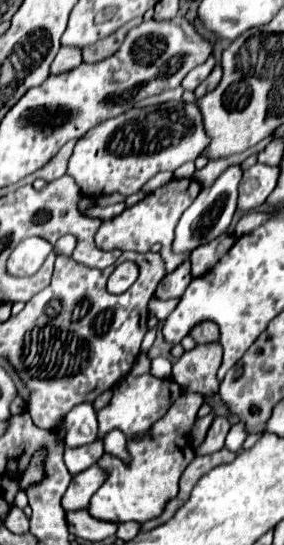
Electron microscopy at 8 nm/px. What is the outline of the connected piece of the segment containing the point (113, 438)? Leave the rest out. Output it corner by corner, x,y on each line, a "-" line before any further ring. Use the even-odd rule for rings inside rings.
109,430
105,436
103,436
103,442
105,442
105,452
109,454
117,454
121,456
123,460
129,460
129,454
127,454
127,448
125,448
125,442
127,438
121,434
121,430

